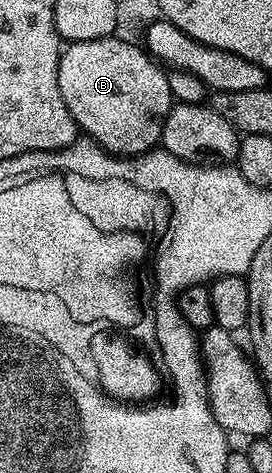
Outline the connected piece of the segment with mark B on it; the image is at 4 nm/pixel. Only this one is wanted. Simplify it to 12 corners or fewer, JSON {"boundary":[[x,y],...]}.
{"boundary":[[137,42],[63,46],[60,97],[119,157],[162,141],[176,103]]}

